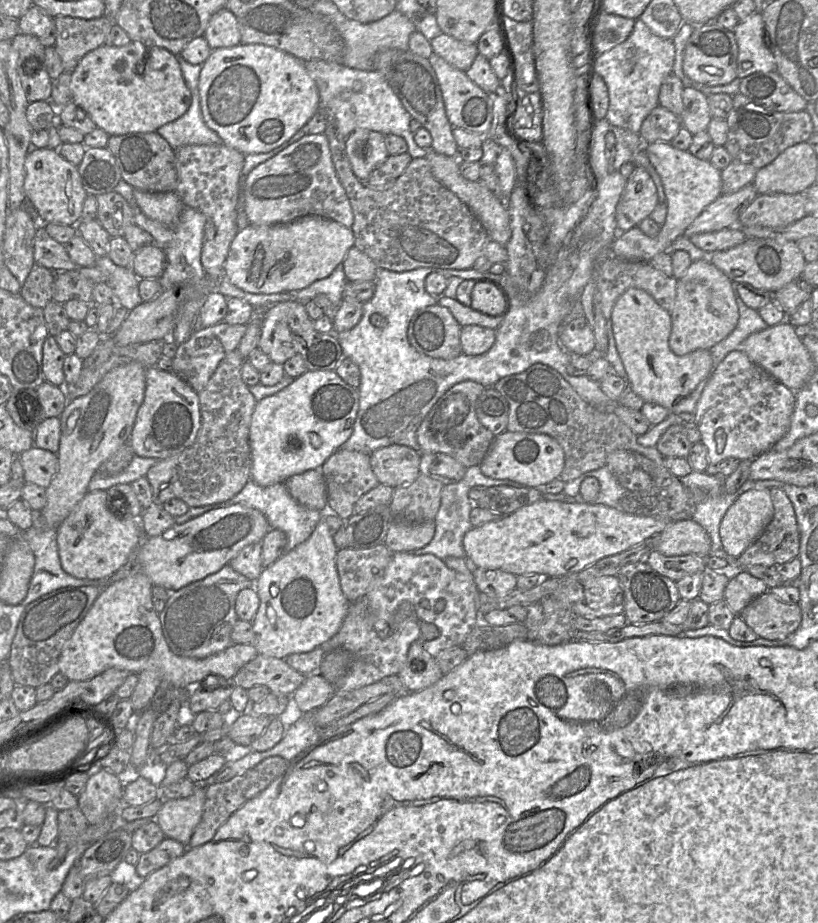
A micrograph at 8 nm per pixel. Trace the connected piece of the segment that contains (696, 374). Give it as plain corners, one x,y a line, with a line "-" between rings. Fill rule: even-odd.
627,289
615,302
611,315
616,349
627,374
627,383
644,402
659,404
669,411
686,398
697,386
708,379
713,370
710,350
700,349
683,356
675,355
669,347
672,329
670,312
662,308
646,291

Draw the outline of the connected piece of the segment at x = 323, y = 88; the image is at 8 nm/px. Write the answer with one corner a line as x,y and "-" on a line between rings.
323,60
303,62
316,82
320,95
320,111
324,116
325,111
333,113
341,137
346,139
357,130
370,130
384,135
395,134
406,141
407,153
413,159
427,156
430,149
424,149
415,143
414,134
410,130
411,115
380,72
349,68
343,63

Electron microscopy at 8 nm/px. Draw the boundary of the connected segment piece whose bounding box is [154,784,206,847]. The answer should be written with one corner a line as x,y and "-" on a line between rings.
198,784
189,797
164,800
154,816
154,822
160,826
165,837
175,839
187,847
201,821
205,799
206,787

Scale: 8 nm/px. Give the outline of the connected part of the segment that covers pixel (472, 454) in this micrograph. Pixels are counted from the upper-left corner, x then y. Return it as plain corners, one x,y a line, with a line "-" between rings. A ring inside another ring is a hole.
463,381
440,397
417,430
419,452
447,454
466,468
480,465
495,438
476,416
476,402
484,390
477,382

